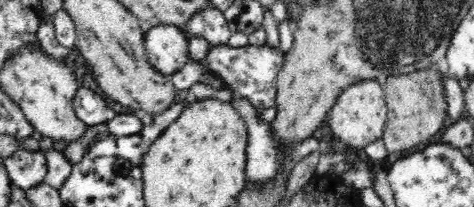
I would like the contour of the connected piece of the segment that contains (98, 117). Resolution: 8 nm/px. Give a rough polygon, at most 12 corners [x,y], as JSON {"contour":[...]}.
{"contour":[[86,87],[73,99],[75,114],[89,126],[116,113]]}

